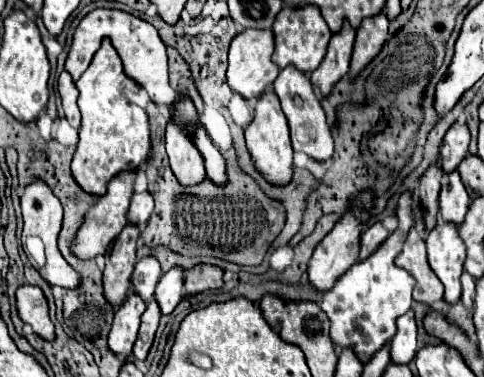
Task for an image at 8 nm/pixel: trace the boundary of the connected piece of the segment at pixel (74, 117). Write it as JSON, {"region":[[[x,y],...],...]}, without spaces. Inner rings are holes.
{"region":[[[62,71],[60,77],[58,77],[58,93],[62,97],[62,109],[64,109],[64,115],[66,115],[68,123],[74,129],[78,129],[80,127],[80,111],[78,111],[78,105],[76,105],[78,91],[74,87],[74,79],[66,71]]]}

